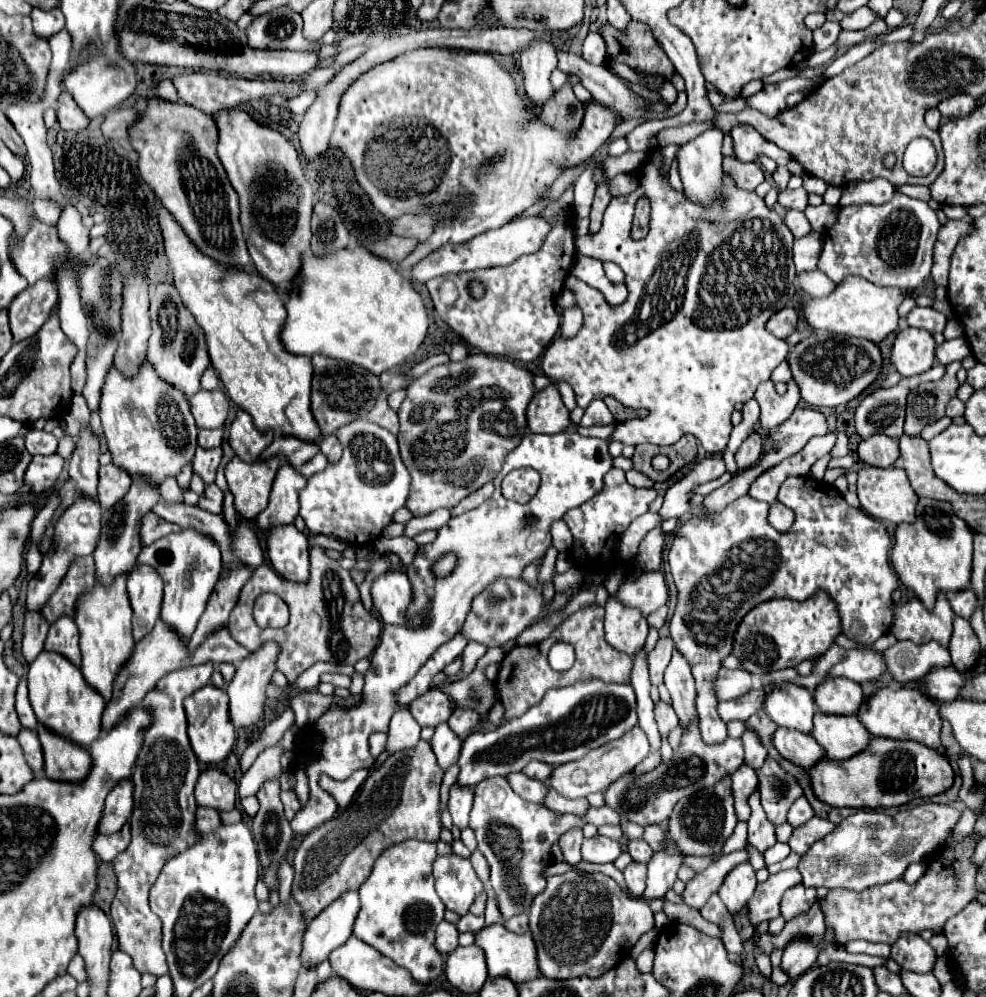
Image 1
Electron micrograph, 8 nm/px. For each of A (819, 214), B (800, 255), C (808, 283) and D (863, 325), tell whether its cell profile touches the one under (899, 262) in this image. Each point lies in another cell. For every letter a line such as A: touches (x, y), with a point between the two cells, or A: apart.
A: touches (830, 227)
B: touches (820, 251)
C: touches (827, 276)
D: touches (871, 282)

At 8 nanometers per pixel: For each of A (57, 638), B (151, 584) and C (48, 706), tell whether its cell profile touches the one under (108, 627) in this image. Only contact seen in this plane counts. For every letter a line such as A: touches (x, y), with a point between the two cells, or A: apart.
A: touches (78, 640)
B: touches (130, 608)
C: touches (90, 684)

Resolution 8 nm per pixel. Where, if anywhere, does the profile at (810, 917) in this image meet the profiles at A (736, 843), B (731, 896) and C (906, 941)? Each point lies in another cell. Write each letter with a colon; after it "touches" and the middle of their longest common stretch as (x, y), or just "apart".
A: apart
B: apart
C: apart

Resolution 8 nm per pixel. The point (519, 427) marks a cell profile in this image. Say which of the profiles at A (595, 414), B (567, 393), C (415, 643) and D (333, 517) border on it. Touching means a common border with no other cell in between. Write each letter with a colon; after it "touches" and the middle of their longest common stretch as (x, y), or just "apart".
A: apart
B: apart
C: touches (509, 453)
D: touches (406, 468)

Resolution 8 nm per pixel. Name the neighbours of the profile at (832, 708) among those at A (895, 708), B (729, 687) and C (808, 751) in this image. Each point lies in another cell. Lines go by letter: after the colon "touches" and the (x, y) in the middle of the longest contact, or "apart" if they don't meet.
A: touches (861, 706)
B: apart
C: apart

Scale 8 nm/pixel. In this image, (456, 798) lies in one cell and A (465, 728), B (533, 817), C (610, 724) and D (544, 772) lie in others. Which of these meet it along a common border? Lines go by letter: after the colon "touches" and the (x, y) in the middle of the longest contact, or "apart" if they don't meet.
A: apart
B: touches (471, 806)
C: touches (463, 786)
D: apart

